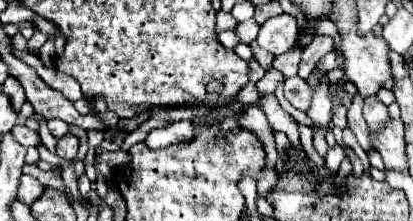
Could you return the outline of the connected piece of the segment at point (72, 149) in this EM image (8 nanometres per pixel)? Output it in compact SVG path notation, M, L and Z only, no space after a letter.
M66 133L62 139L58 139L54 153L62 159L74 159L76 151L78 151L78 137L74 137L72 133Z

